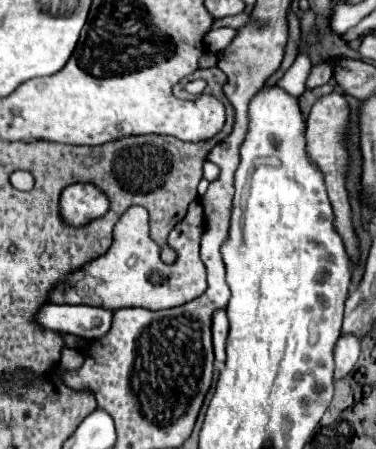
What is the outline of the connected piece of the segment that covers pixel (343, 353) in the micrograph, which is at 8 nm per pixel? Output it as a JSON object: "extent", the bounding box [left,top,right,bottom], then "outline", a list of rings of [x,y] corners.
{"extent":[334,334,360,378],"outline":[[[342,334],[334,350],[334,360],[336,360],[334,378],[348,376],[354,370],[358,356],[360,356],[360,340],[354,334]]]}

